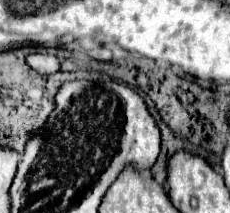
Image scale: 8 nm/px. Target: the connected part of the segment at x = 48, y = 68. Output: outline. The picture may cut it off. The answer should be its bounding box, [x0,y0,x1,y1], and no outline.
[28,53,62,75]

